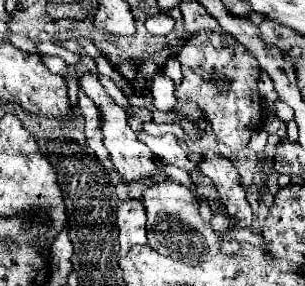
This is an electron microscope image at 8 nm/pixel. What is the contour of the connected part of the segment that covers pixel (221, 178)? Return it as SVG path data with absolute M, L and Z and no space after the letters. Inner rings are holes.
M210 153L204 157L204 161L198 167L204 175L208 175L212 179L214 187L218 189L220 201L226 207L226 213L236 219L234 227L250 229L252 227L252 209L246 201L244 187L238 183L240 175L238 175L234 163L226 157L218 157L218 155Z

